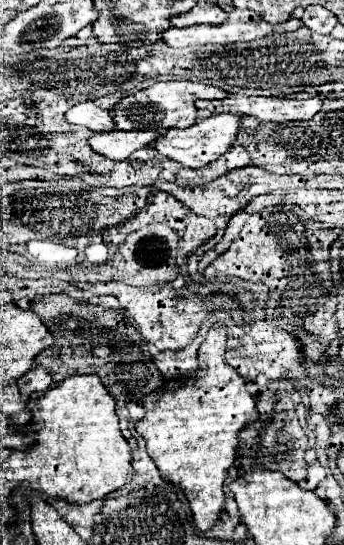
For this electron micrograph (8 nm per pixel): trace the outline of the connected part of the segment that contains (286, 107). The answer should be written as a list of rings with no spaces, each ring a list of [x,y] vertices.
[[[230,93],[226,99],[218,101],[198,101],[196,107],[206,107],[210,113],[234,113],[234,115],[252,115],[260,121],[308,121],[312,119],[320,107],[320,99],[288,99],[288,97],[246,97],[238,93]]]

